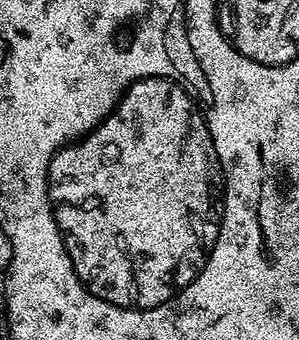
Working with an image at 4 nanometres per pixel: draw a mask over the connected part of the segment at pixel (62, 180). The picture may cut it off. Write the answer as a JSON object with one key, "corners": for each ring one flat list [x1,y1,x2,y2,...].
{"corners":[[138,79,136,83,128,87,125,94,121,96,120,103,113,108,113,112,98,127,93,128,88,135,62,147,49,162,49,201,53,204,53,216,57,218,61,239,65,243,79,281,95,297,116,307,132,307,139,311,146,311,152,307,158,307,161,303,170,302,200,273,203,265,209,260,209,254,215,245,217,234,221,232,223,218,222,212,219,210,219,184,222,182,223,176,221,163,215,153,215,145,211,141,209,127,204,121,185,123,187,95,184,90,153,91,153,86,155,86,154,80]]}

